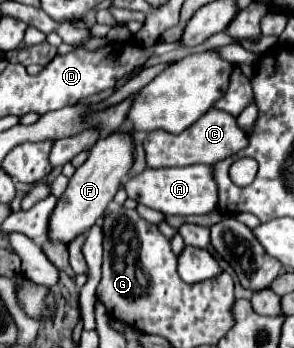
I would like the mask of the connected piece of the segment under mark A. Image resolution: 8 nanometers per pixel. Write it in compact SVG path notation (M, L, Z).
M187 166L187 168L145 168L141 174L133 176L125 184L127 196L137 200L139 204L159 210L165 216L191 216L191 214L207 214L213 212L217 204L217 188L211 180L211 166Z

